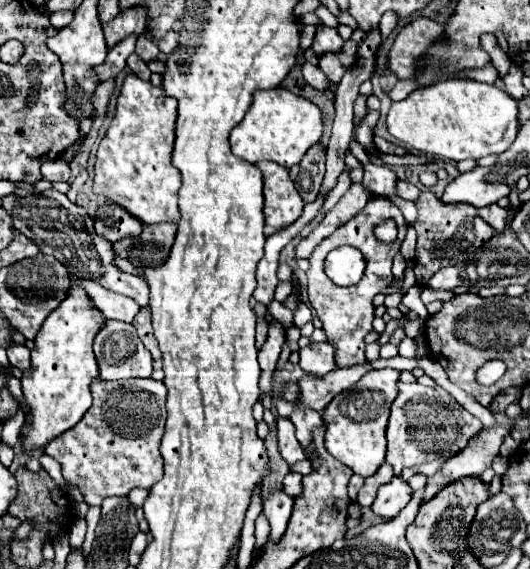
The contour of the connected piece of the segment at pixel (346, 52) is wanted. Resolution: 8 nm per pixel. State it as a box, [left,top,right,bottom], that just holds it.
[319,39,357,83]

